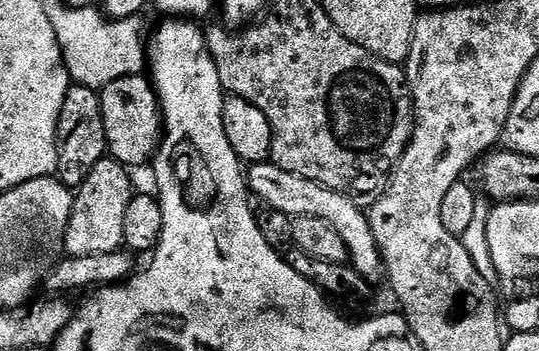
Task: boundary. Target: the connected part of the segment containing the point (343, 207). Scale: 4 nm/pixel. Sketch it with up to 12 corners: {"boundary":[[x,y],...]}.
{"boundary":[[250,165],[262,207],[290,219],[327,220],[366,282],[383,278],[368,213],[350,195]]}

